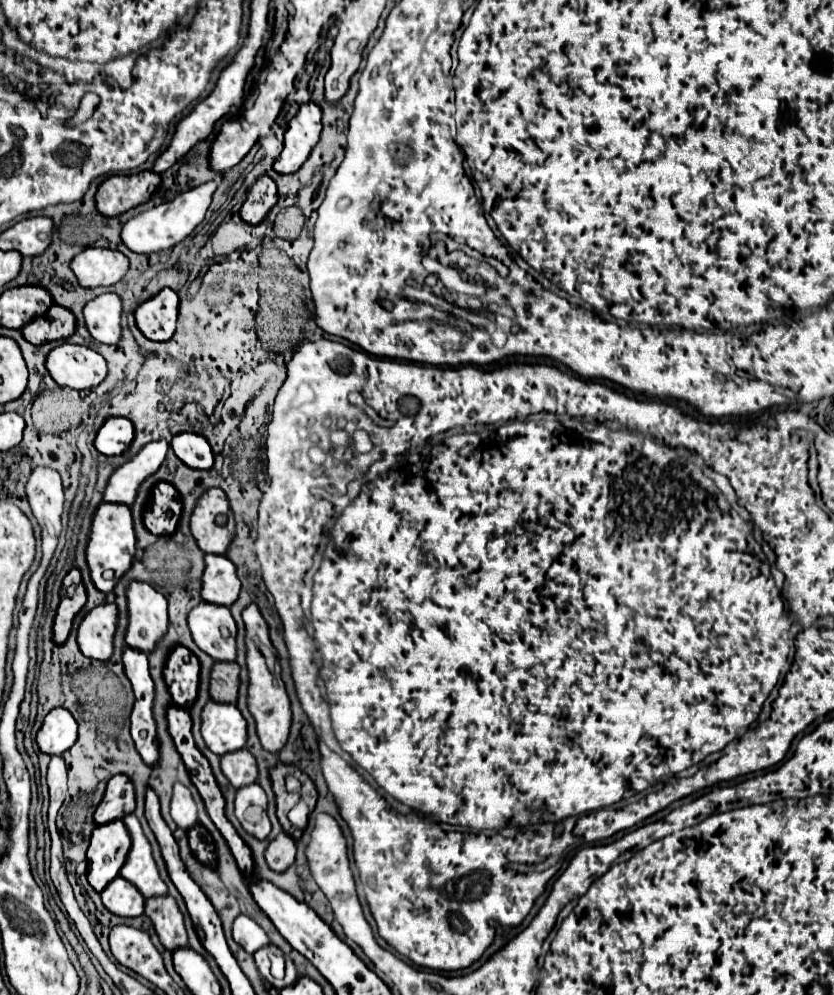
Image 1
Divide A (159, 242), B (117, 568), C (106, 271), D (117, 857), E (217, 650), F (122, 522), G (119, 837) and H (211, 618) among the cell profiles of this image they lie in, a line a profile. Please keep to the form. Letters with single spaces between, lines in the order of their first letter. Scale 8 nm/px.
A
B F
C
D G
E H

